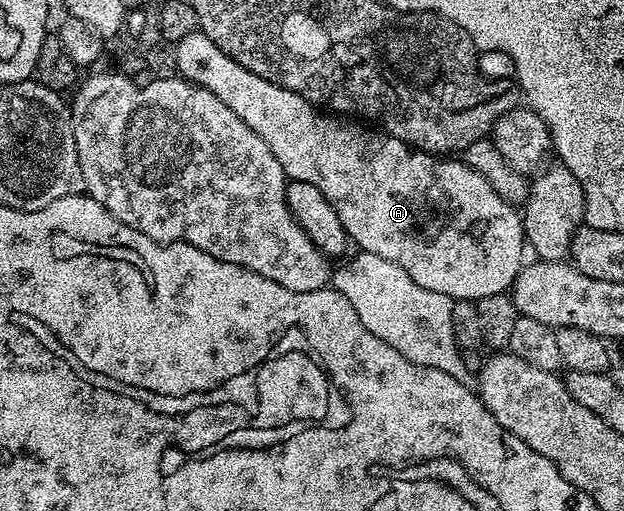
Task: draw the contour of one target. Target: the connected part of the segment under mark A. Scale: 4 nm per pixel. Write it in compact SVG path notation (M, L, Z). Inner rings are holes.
M200 30L187 34L187 38L183 38L175 45L175 52L177 52L175 61L178 73L184 79L198 84L200 88L211 90L211 94L215 94L219 98L219 102L231 106L231 110L235 110L235 114L239 114L241 121L247 126L251 126L255 130L255 134L259 134L259 138L263 138L263 142L267 142L267 146L271 146L271 154L275 154L275 158L279 158L279 166L283 166L289 180L311 182L311 186L315 186L321 191L323 198L327 198L327 202L335 210L335 214L339 214L339 222L343 222L346 237L352 243L354 240L360 251L379 254L379 258L387 258L387 262L395 262L395 266L403 266L403 270L407 270L407 274L411 274L411 278L415 278L415 282L419 282L419 286L423 286L423 290L435 290L435 294L447 294L454 301L471 300L476 302L491 294L508 293L512 289L513 279L521 272L523 261L526 259L526 257L524 258L525 252L527 256L522 213L514 205L499 198L499 194L495 194L495 190L491 190L491 182L487 182L487 178L475 174L475 170L471 170L460 159L438 158L436 155L410 148L409 145L403 143L399 138L389 135L388 132L380 130L364 132L361 129L364 127L360 123L346 122L344 119L322 114L299 94L278 84L267 82L263 78L259 78L259 74L251 74L251 70L239 66L239 62L235 62L230 56L223 54L223 50L219 50L219 46L215 46L215 42L211 42L211 38L207 38L207 34Z

